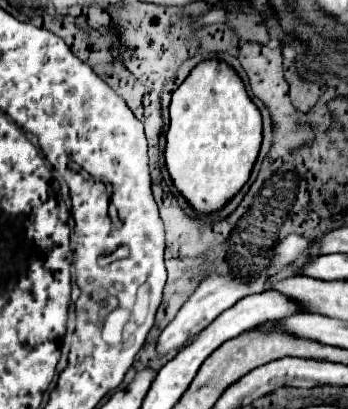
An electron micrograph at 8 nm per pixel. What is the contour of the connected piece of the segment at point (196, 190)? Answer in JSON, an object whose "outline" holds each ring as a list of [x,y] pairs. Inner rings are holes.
{"outline":[[[203,61],[199,63],[189,79],[177,87],[169,105],[171,121],[165,135],[165,167],[171,175],[175,189],[193,207],[197,215],[211,215],[221,211],[249,181],[251,169],[261,149],[261,113],[249,99],[243,81],[225,61]]]}

